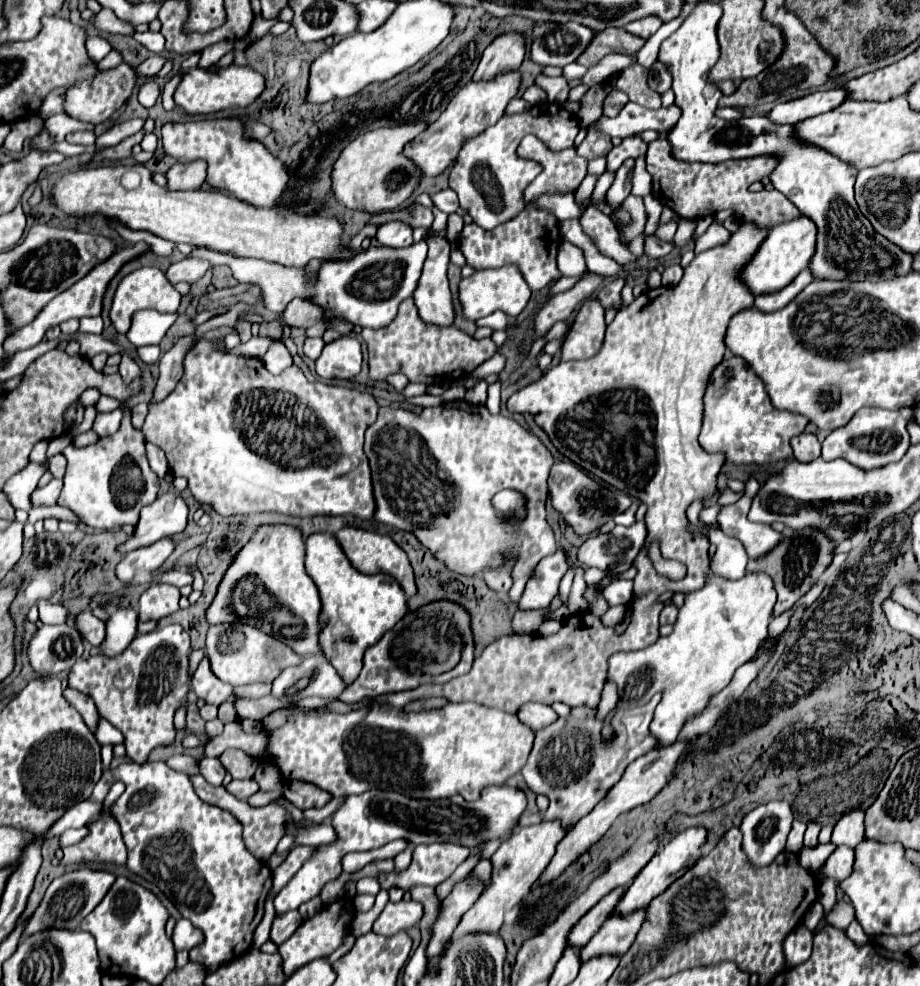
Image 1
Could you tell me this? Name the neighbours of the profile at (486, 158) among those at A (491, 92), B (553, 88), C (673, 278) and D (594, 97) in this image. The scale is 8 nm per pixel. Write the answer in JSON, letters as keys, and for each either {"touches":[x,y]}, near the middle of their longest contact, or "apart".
{"A":{"touches":[474,136]},"B":{"touches":[554,103]},"C":"apart","D":{"touches":[578,121]}}

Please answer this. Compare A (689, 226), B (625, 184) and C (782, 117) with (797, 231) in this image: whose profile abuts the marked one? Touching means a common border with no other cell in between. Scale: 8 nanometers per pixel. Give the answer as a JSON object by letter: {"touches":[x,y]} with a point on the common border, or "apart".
{"A":"apart","B":"apart","C":"apart"}

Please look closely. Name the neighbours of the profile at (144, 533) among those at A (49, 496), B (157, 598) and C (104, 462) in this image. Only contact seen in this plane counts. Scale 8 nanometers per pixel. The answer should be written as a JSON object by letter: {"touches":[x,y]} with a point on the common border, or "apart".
{"A":"apart","B":"apart","C":{"touches":[143,507]}}

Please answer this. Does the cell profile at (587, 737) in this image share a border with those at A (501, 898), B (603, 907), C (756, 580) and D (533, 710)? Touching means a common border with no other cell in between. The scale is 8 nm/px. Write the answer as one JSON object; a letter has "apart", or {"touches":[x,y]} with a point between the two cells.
{"A":{"touches":[558,820]},"B":"apart","C":{"touches":[652,717]},"D":{"touches":[547,725]}}

